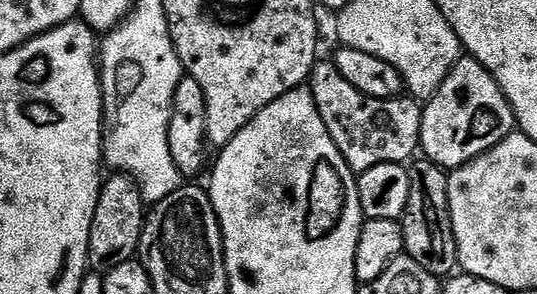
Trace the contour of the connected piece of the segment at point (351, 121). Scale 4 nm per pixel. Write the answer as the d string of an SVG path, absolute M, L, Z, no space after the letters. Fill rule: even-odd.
M329 60L318 61L312 68L309 87L330 137L356 174L377 165L403 164L416 155L414 152L420 147L423 109L414 97L385 100L361 95L355 86L341 77L341 72Z

